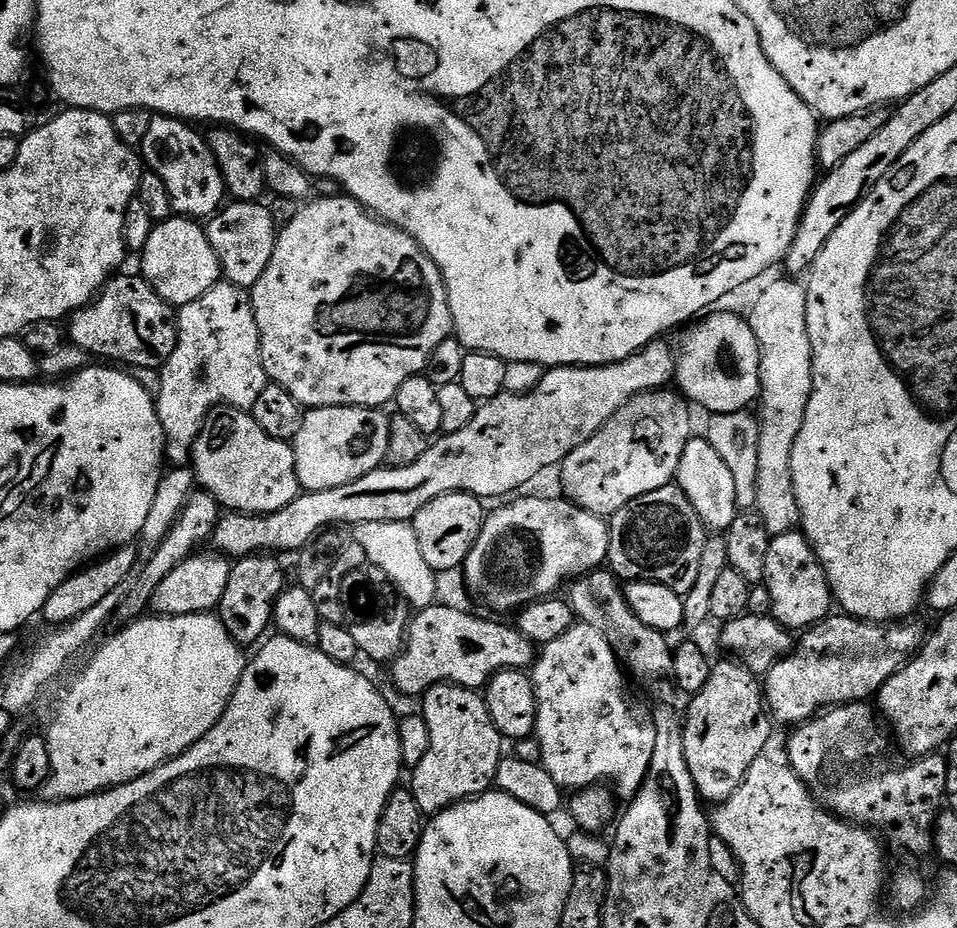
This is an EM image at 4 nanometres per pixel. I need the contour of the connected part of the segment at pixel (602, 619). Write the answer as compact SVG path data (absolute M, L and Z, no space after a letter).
M593 570L573 579L570 587L572 589L566 594L566 601L575 619L586 626L594 626L594 630L598 630L598 634L610 642L616 659L631 675L633 672L636 676L672 676L674 648L671 643L668 645L669 637L646 626L646 622L640 621L638 614L630 610L621 581L611 571Z

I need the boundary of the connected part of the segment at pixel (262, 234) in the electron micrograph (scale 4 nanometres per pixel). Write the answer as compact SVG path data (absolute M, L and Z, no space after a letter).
M228 202L207 221L206 231L210 246L214 246L214 254L218 254L223 279L245 290L253 288L258 278L266 274L266 266L270 266L270 258L274 254L278 223L276 224L275 218L272 217L271 210L264 202Z

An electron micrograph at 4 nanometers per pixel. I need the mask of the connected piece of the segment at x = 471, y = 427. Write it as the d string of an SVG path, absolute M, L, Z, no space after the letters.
M661 338L658 340L652 341L651 344L647 344L644 349L642 349L640 352L635 352L630 358L626 358L622 362L618 362L617 364L604 364L600 368L549 368L547 371L545 371L544 376L540 379L538 382L538 386L530 392L510 392L505 390L504 393L500 396L495 396L492 400L485 400L483 403L477 407L476 413L474 414L474 418L468 423L467 426L464 427L462 430L458 430L457 432L449 432L447 434L441 435L439 438L433 439L431 443L429 443L428 449L426 450L426 454L422 454L422 458L418 458L418 462L414 462L414 466L398 466L397 468L390 468L387 466L381 466L376 468L373 472L370 474L366 474L362 478L358 478L354 482L350 482L346 486L334 486L330 490L318 490L317 492L304 492L303 494L296 496L294 498L294 502L290 502L290 506L286 506L282 510L278 510L274 514L266 514L265 516L245 516L243 514L224 514L221 515L220 521L218 522L218 526L216 527L216 531L212 533L212 539L211 543L213 545L216 544L215 551L217 553L223 554L229 558L243 558L246 556L254 556L257 554L281 554L280 552L292 552L291 554L296 554L299 553L301 548L305 548L307 544L309 544L312 540L316 539L317 536L320 535L321 532L325 530L332 530L335 529L337 526L344 526L340 524L349 524L349 526L355 526L357 524L365 524L366 522L398 522L399 520L408 522L411 521L413 516L416 516L418 514L418 510L422 510L422 506L426 506L426 502L430 502L434 498L438 498L442 494L450 494L451 492L468 492L471 494L471 496L479 496L481 498L489 498L488 496L504 496L507 497L509 494L516 494L521 491L519 490L520 487L523 486L523 484L528 484L531 482L532 479L535 478L536 475L539 474L539 472L544 472L547 470L547 468L552 468L555 469L557 466L561 465L564 463L565 458L568 457L568 455L571 454L574 450L578 450L578 446L582 446L582 442L586 442L590 438L594 438L594 434L598 434L598 430L602 430L602 426L606 426L606 422L610 422L610 418L614 418L614 414L618 414L618 410L622 410L622 406L626 406L626 402L630 402L633 400L635 396L638 394L642 394L643 392L658 392L664 389L667 389L669 385L673 383L674 377L676 375L676 357L677 353L674 351L673 345L672 348L670 345L668 345L669 341L667 339Z

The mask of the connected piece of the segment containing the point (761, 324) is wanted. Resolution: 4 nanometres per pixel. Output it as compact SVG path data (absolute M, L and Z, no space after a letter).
M799 279L776 280L768 284L756 296L752 304L752 313L746 319L758 338L760 347L760 399L758 401L758 419L760 437L758 438L758 478L757 502L755 511L761 524L770 537L778 534L794 532L800 528L800 511L798 498L794 494L794 482L790 470L790 458L794 450L794 438L798 438L798 430L802 430L802 418L806 418L806 406L812 393L812 347L810 334L806 330L806 294L807 287L800 284Z

